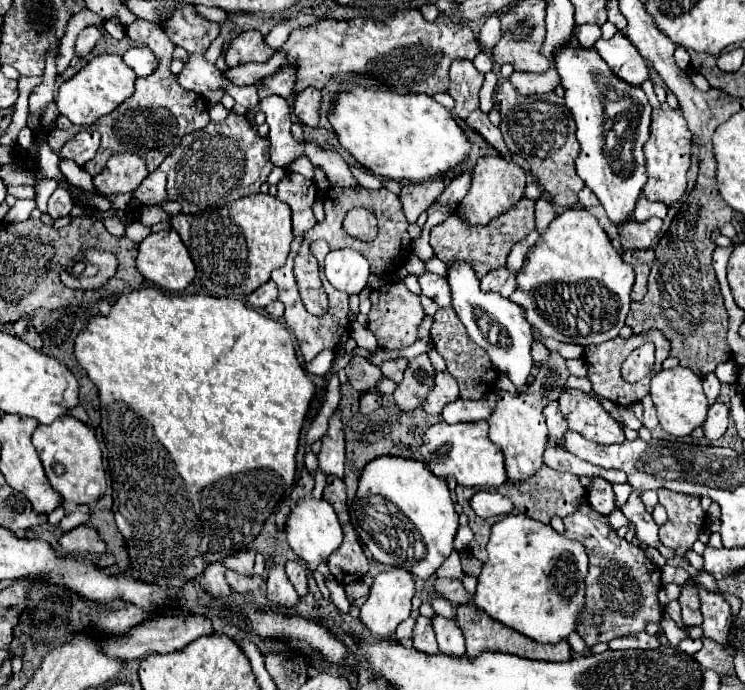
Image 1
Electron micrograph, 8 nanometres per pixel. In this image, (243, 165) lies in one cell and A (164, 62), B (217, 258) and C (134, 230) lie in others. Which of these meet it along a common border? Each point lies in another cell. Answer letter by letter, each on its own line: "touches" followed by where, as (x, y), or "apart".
A: touches (181, 140)
B: touches (222, 205)
C: apart

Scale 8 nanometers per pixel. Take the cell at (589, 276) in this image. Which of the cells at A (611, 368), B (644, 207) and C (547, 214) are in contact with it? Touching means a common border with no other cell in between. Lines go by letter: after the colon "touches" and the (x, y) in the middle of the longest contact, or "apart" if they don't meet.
A: touches (603, 342)
B: apart
C: touches (550, 223)

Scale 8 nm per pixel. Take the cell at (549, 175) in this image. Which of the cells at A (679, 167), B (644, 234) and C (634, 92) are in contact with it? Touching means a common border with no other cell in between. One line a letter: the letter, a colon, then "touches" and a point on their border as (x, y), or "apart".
A: apart
B: apart
C: touches (577, 140)

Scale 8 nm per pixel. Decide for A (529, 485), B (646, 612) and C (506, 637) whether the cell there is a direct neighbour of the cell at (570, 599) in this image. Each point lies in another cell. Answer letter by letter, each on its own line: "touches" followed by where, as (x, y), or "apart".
A: touches (531, 517)
B: touches (588, 563)
C: touches (513, 628)

